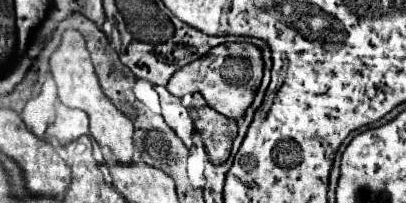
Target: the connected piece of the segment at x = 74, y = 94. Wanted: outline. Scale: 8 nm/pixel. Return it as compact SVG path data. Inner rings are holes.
M75 29L65 31L61 47L51 57L51 75L53 75L55 85L57 85L59 101L65 107L81 109L87 113L89 133L99 143L99 147L107 147L111 157L117 163L131 163L133 153L135 153L135 145L131 139L133 137L133 123L125 115L121 115L117 111L117 107L113 107L113 103L109 103L109 99L105 99L105 93L101 91L99 79L93 71L89 51L85 49L85 39L81 39L79 31L75 31Z

